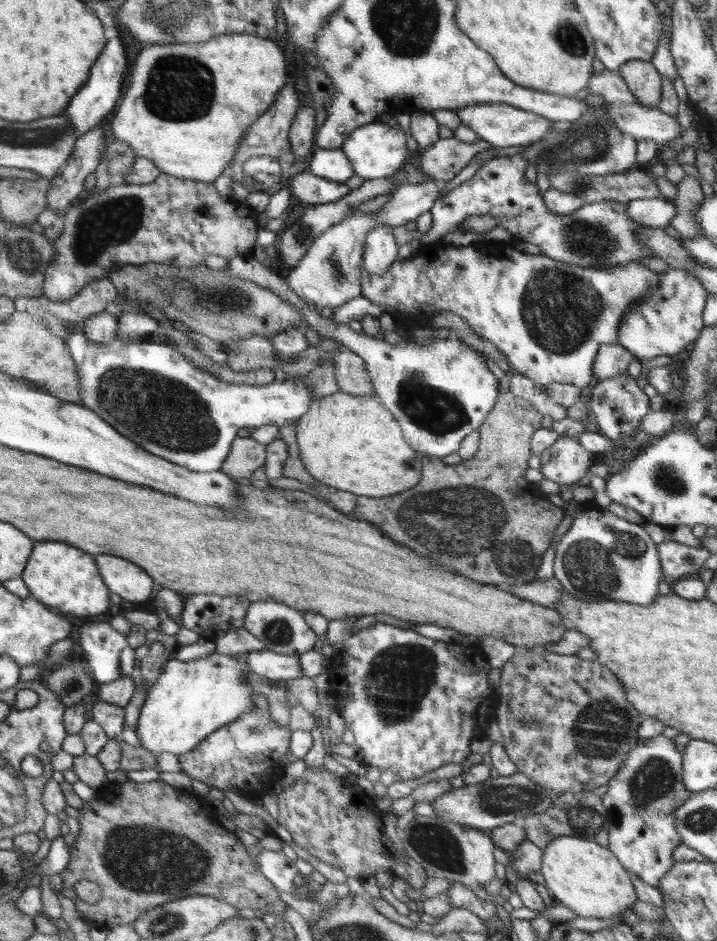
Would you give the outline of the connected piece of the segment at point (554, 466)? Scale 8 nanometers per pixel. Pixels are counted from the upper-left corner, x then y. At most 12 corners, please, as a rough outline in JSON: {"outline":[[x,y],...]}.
{"outline":[[562,434],[540,454],[539,470],[559,485],[589,471],[593,455]]}

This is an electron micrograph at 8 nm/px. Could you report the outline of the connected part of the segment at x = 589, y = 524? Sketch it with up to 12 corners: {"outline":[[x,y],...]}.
{"outline":[[608,507],[574,516],[554,577],[568,594],[642,606],[659,595],[657,544]]}

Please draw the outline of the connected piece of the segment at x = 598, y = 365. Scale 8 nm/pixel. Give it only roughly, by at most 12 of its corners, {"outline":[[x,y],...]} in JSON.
{"outline":[[603,345],[595,356],[599,382],[626,373],[640,360],[623,346]]}

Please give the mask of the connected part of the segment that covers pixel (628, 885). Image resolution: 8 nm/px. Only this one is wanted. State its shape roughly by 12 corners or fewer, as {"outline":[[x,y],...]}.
{"outline":[[567,832],[546,845],[549,897],[578,917],[637,901],[608,847]]}

